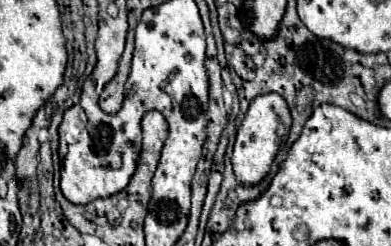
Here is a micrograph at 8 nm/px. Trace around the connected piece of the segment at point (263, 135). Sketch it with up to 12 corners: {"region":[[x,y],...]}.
{"region":[[268,93],[250,103],[232,155],[242,187],[270,173],[288,139],[290,107]]}

